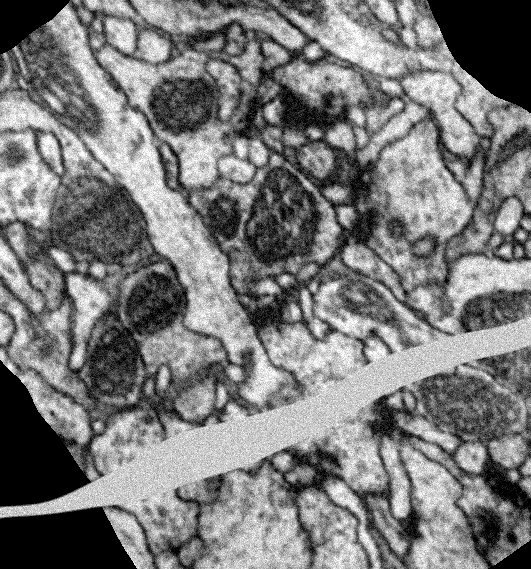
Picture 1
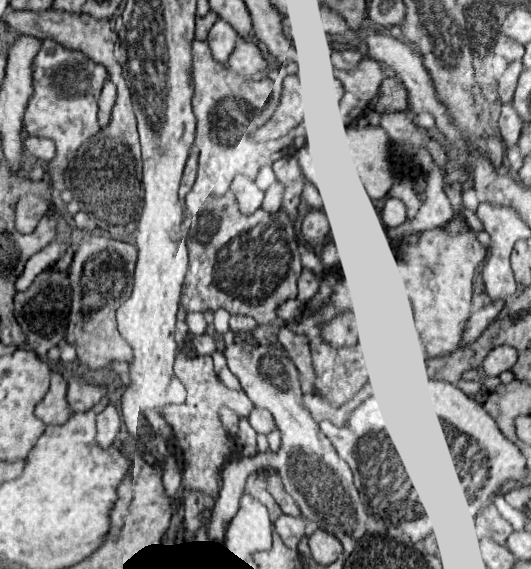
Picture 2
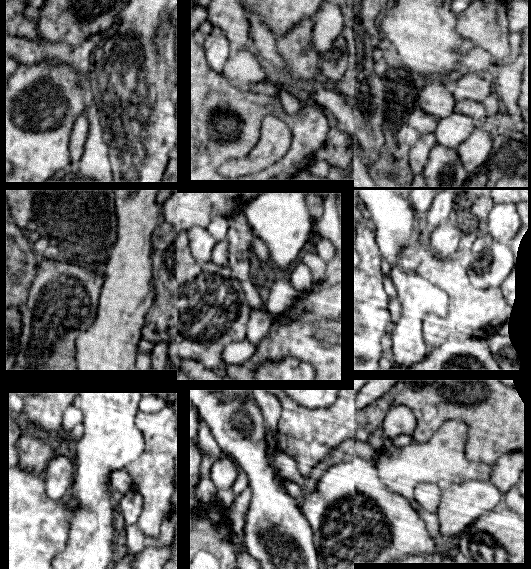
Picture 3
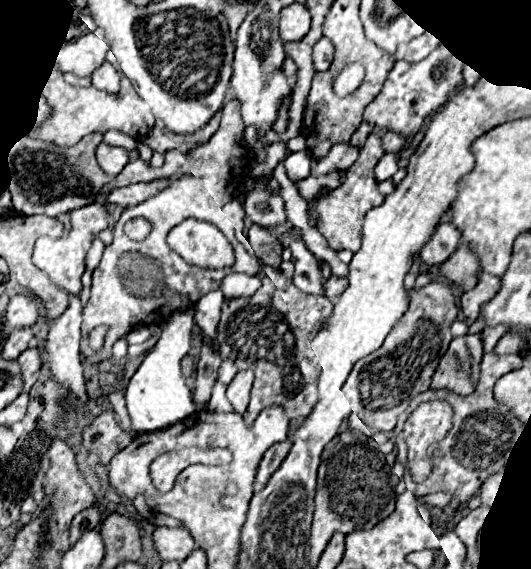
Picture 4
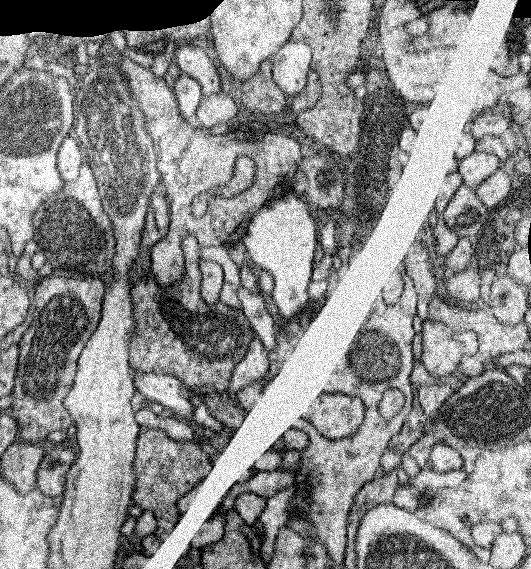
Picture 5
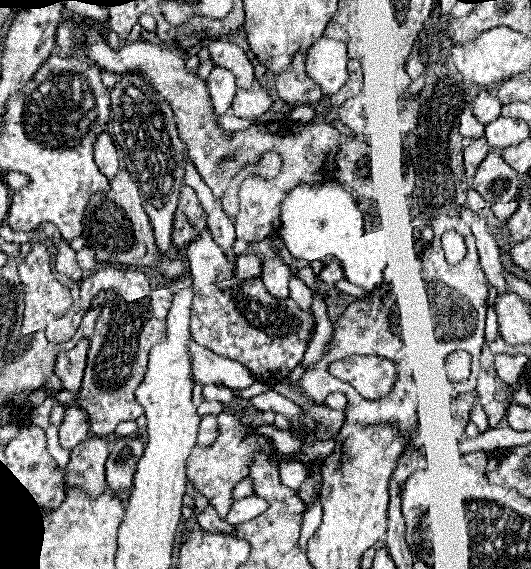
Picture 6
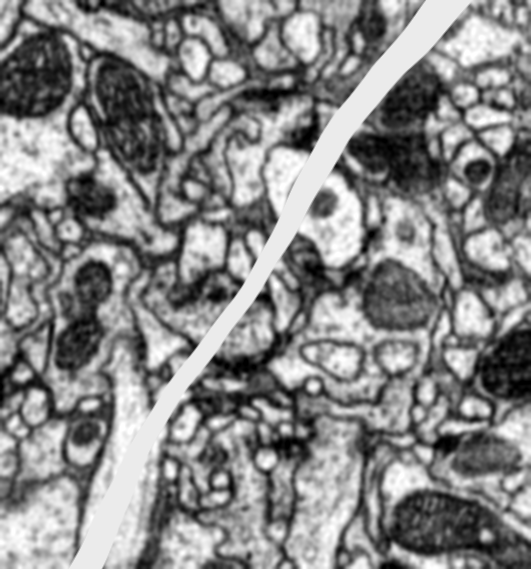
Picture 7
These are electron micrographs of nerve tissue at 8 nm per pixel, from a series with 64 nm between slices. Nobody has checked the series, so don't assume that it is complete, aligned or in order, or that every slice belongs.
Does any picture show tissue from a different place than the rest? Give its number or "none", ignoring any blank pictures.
none

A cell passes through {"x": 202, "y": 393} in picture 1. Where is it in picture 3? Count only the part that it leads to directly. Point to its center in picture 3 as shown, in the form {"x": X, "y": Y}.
{"x": 33, "y": 455}

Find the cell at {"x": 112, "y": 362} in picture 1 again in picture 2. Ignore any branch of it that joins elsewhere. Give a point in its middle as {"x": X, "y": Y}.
{"x": 44, "y": 312}

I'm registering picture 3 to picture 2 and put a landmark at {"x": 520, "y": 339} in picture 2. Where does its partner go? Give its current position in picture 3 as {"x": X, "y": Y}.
{"x": 419, "y": 404}

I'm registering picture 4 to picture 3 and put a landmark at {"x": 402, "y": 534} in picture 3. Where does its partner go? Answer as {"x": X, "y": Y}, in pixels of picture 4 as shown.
{"x": 130, "y": 30}

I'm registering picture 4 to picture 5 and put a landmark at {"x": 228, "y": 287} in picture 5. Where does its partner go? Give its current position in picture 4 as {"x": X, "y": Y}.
{"x": 227, "y": 371}

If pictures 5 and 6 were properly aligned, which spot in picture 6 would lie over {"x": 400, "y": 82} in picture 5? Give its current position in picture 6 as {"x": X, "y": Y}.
{"x": 460, "y": 64}

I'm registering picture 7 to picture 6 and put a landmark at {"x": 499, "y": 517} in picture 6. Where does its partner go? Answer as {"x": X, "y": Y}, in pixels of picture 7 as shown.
{"x": 446, "y": 504}

